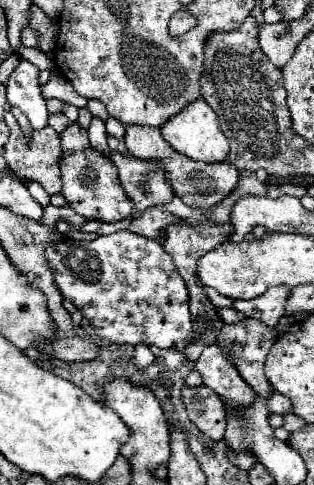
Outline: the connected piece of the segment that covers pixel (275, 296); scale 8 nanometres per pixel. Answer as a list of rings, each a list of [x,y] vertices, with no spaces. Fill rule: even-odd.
[[[277,285],[265,291],[263,295],[249,301],[233,301],[233,307],[247,317],[261,319],[265,325],[275,327],[277,321],[285,315],[285,299],[289,299],[289,287]]]

